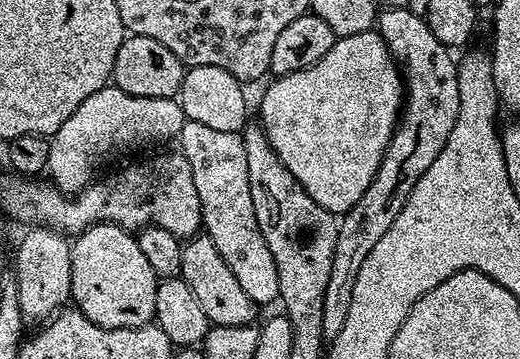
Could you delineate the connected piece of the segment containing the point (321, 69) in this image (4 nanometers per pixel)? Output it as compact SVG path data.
M371 28L364 32L356 32L347 38L337 39L332 44L332 48L328 48L328 52L324 52L324 56L320 56L320 60L316 60L314 66L297 70L291 74L283 74L275 77L273 81L274 83L267 88L266 95L262 98L262 119L260 119L265 134L270 138L272 148L278 154L288 172L299 181L308 196L316 204L320 204L321 208L326 209L332 215L341 216L345 214L346 211L352 208L352 204L356 204L356 200L360 200L360 196L364 196L364 192L368 192L368 184L372 184L372 180L380 168L382 157L388 148L390 138L394 135L400 111L404 105L404 79L390 45L382 39L382 35L378 33L377 29Z

